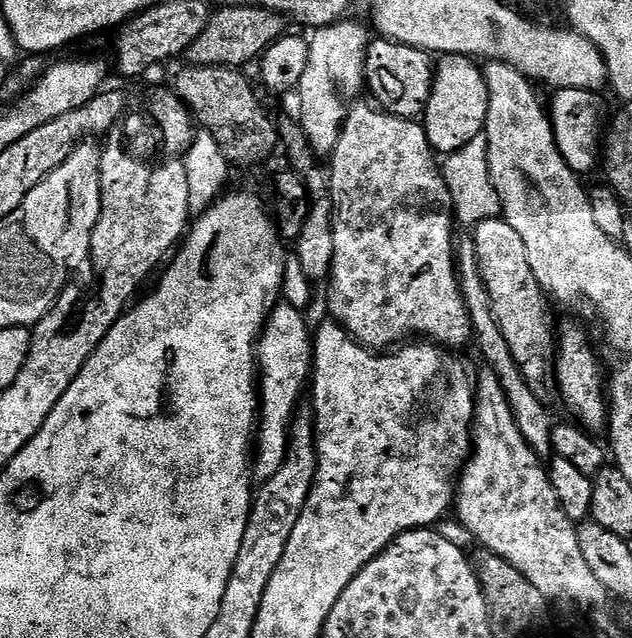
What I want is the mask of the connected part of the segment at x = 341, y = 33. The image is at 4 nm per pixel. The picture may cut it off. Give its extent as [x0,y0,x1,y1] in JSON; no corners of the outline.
[295,18,371,158]

